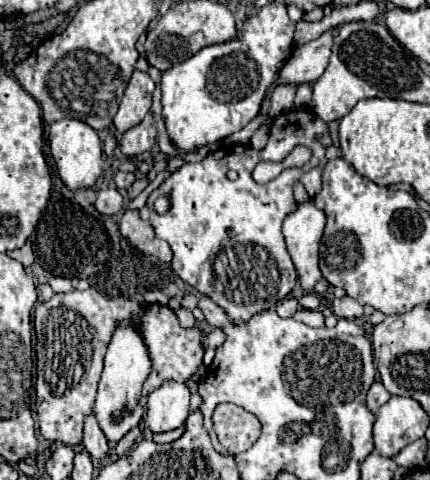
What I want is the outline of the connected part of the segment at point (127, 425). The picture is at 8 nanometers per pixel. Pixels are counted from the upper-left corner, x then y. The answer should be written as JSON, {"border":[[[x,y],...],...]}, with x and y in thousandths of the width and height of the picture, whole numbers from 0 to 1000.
{"border":[[[274,675],[242,746],[242,775],[228,800],[228,825],[219,842],[219,867],[228,875],[228,888],[256,921],[284,917],[330,875],[335,850],[326,842],[326,813],[340,783],[349,779],[349,763],[353,754],[340,733],[340,717],[330,717],[330,696],[321,692],[321,683],[312,683],[307,675]]]}

